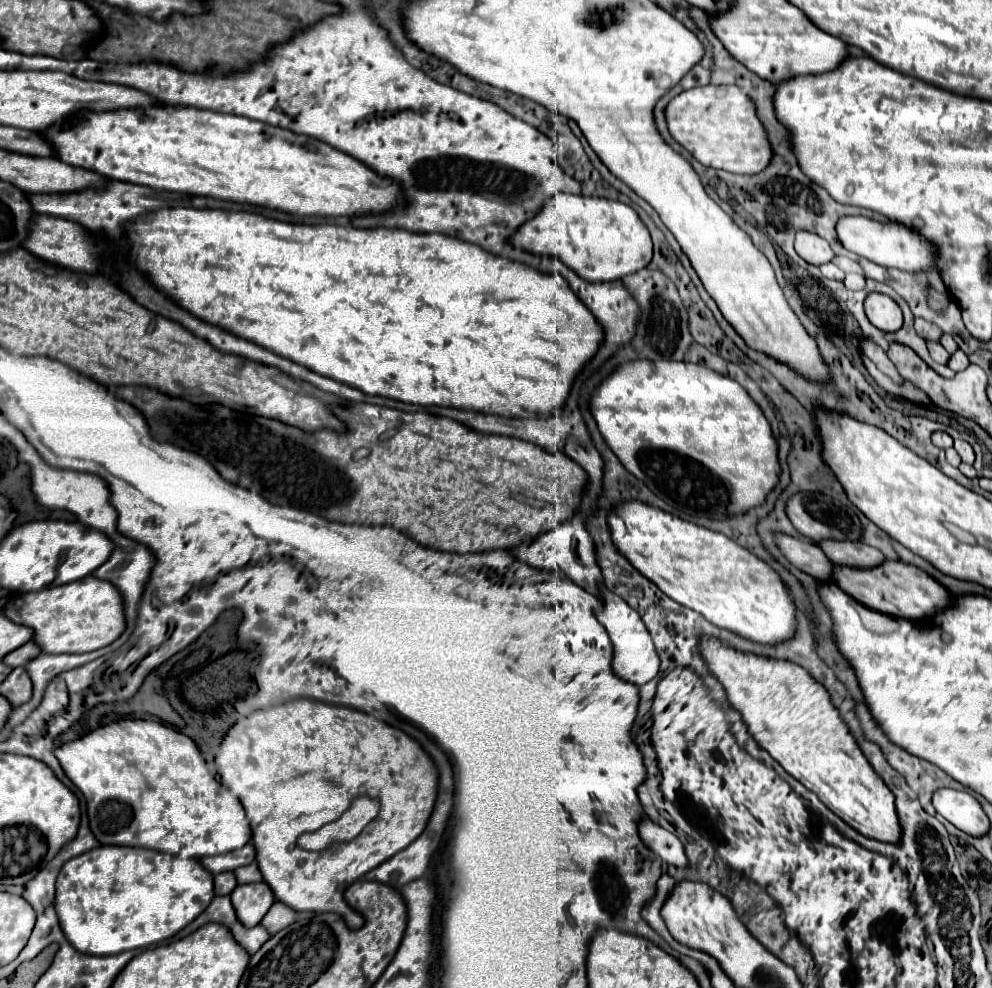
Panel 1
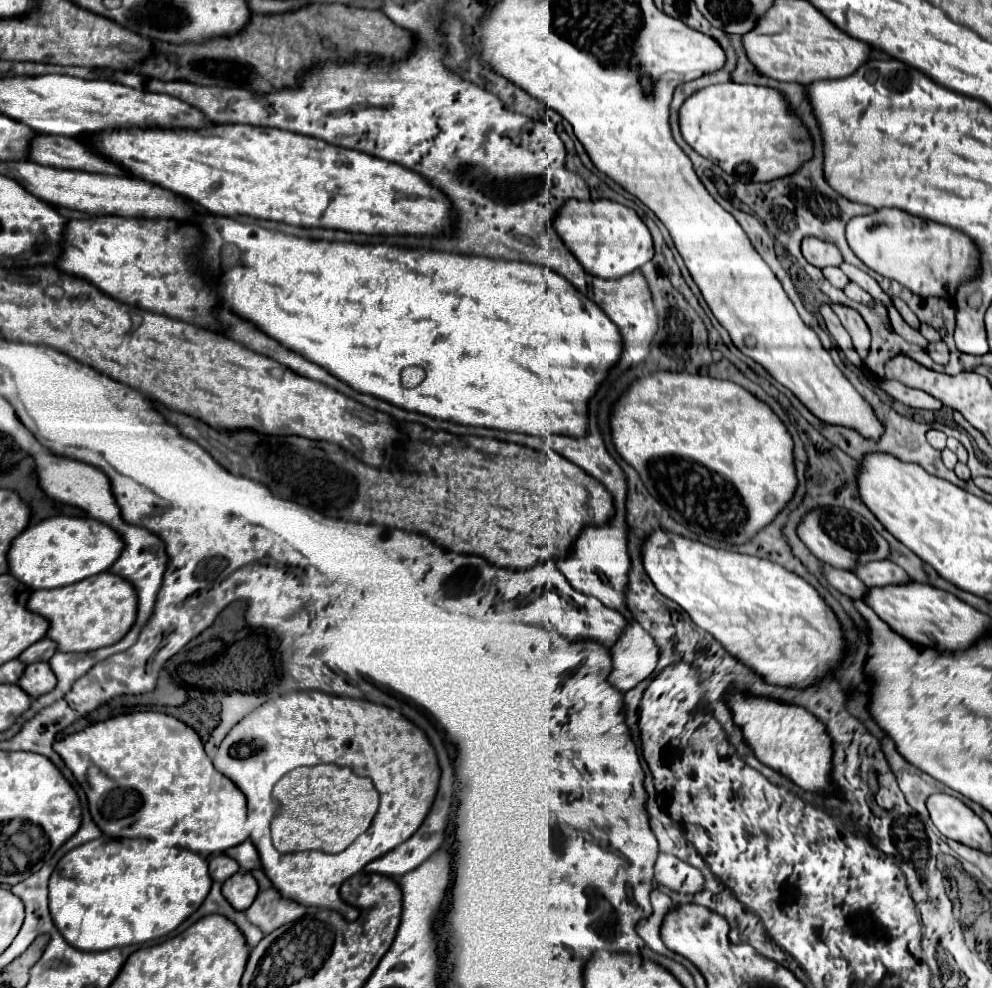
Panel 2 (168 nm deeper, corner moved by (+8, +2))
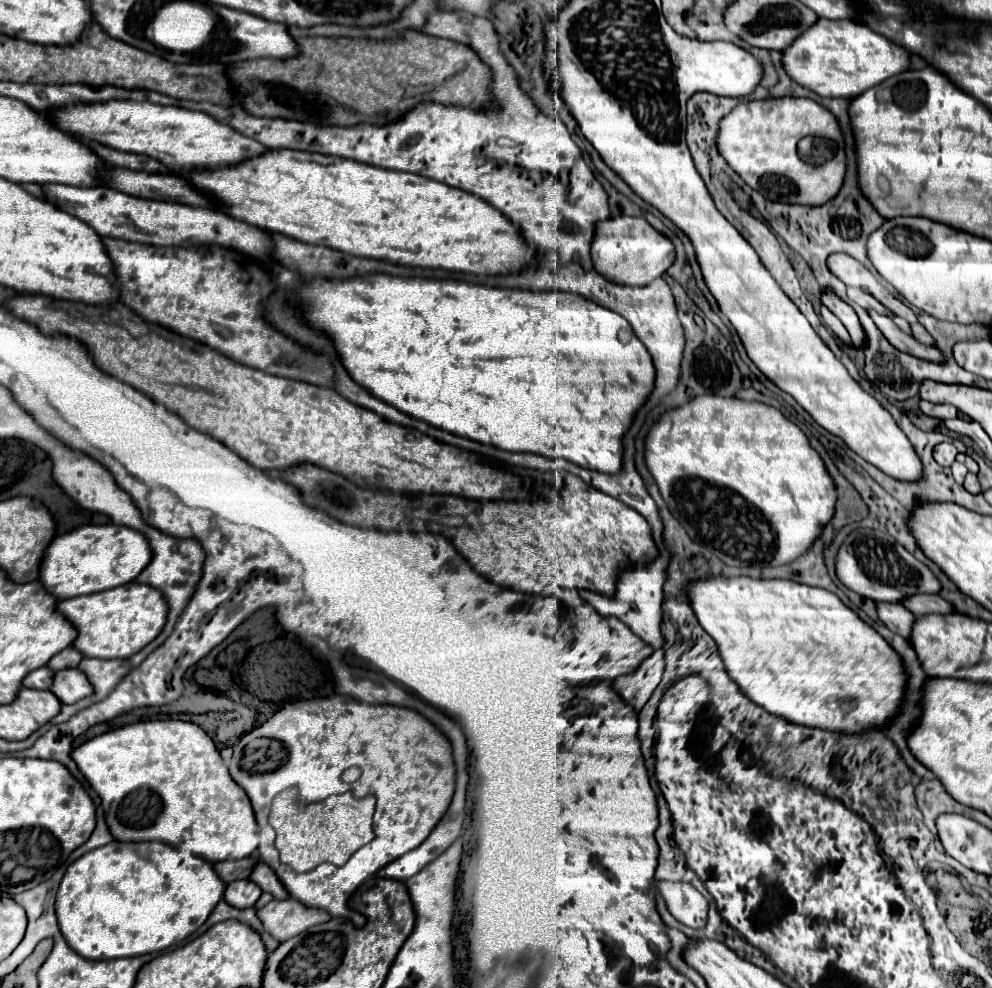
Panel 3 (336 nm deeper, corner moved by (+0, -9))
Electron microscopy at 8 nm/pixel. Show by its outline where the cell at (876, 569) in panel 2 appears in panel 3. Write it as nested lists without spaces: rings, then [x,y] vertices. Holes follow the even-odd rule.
[[[912,595],[906,597],[904,601],[900,601],[900,605],[904,605],[908,611],[912,611],[914,615],[928,615],[928,613],[950,613],[954,611],[954,607],[950,603],[946,603],[940,595]]]

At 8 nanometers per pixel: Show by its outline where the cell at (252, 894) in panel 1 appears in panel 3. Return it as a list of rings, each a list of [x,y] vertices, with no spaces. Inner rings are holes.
[[[244,879],[244,881],[234,881],[232,885],[226,887],[224,891],[224,899],[228,905],[236,907],[236,909],[248,909],[248,907],[254,907],[256,901],[260,899],[262,895],[262,889],[250,881],[250,879]]]

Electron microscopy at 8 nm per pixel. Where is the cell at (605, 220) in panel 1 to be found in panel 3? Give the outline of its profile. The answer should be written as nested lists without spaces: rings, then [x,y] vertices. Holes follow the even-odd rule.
[[[614,217],[598,221],[594,237],[590,243],[590,255],[594,269],[612,283],[618,285],[636,285],[644,287],[674,263],[672,243],[660,235],[652,225],[642,217]]]

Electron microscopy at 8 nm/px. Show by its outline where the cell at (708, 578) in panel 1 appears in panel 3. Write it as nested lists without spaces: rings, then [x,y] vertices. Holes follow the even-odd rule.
[[[710,575],[704,579],[696,579],[686,583],[684,587],[690,607],[698,619],[698,623],[704,627],[704,631],[716,641],[720,657],[726,665],[728,675],[740,685],[740,689],[760,707],[764,707],[768,713],[786,717],[792,723],[800,725],[810,725],[810,727],[820,727],[820,729],[832,729],[832,731],[844,731],[844,733],[858,733],[866,731],[870,727],[882,727],[890,717],[896,715],[902,695],[904,695],[904,685],[906,685],[906,671],[902,667],[902,661],[898,653],[870,627],[866,625],[852,609],[848,609],[834,593],[818,587],[810,587],[804,583],[788,581],[788,579],[754,579],[754,577],[724,577],[724,575]]]

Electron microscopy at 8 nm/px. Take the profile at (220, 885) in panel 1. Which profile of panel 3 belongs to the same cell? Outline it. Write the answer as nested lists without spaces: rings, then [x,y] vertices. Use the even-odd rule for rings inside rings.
[[[246,857],[246,859],[240,859],[240,861],[220,861],[220,863],[214,865],[214,869],[224,883],[232,883],[232,881],[238,881],[238,879],[248,879],[254,863],[256,863],[254,857]]]

